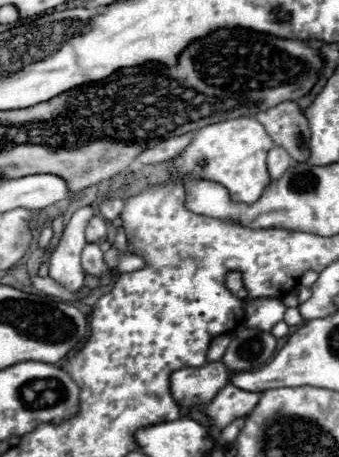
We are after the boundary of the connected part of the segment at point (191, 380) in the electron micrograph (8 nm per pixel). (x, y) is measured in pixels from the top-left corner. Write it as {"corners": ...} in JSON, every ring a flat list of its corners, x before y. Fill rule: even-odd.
{"corners":[[208,362,200,368,180,368,170,376,172,396,180,406,196,406,198,398,210,402,228,384,230,372,222,362]]}

